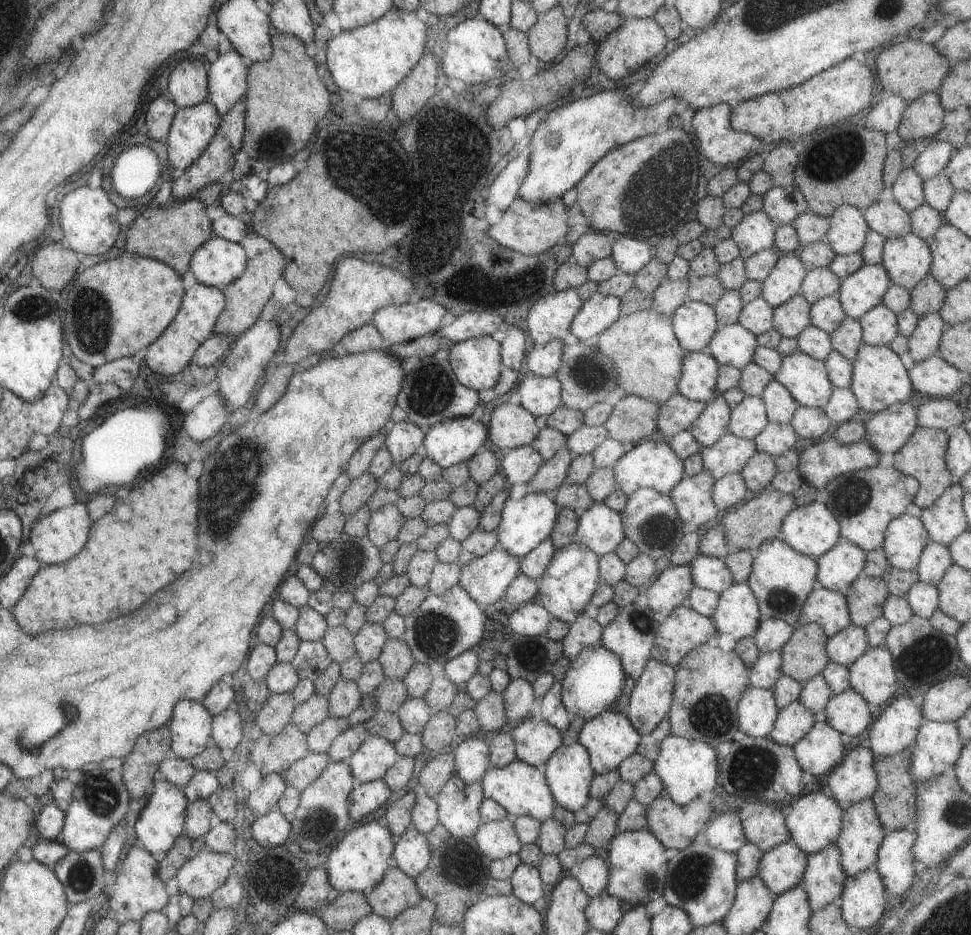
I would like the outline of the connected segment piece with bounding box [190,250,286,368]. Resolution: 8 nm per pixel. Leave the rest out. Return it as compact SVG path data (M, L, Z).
M274 250L257 253L253 258L246 260L245 270L222 288L223 308L212 326L212 333L194 350L191 363L201 368L218 364L235 338L243 334L258 319L261 307L271 297L273 283L281 276L285 263L285 258L279 251Z

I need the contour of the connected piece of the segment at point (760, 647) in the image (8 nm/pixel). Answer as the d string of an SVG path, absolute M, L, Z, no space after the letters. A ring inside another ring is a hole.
M762 618L752 634L753 644L760 653L779 651L789 640L794 628L781 619Z

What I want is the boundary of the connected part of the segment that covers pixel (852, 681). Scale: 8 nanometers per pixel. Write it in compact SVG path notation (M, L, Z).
M884 646L868 647L847 668L850 688L868 703L882 705L897 690L893 656Z

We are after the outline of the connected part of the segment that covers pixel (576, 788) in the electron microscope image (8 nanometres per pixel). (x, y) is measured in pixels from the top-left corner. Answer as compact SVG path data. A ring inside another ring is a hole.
M577 742L561 744L543 763L543 776L552 799L571 812L587 802L593 775L587 751Z

